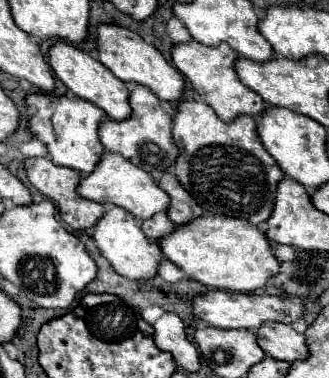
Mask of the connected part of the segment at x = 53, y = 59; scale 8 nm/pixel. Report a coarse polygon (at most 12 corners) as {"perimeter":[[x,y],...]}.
{"perimeter":[[57,41],[55,75],[109,119],[131,117],[129,89],[89,53]]}

